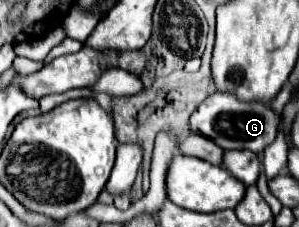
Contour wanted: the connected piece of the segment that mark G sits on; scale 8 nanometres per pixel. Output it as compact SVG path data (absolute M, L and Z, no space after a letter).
M231 93L209 95L189 117L191 131L215 141L221 149L249 149L253 153L261 153L275 139L277 123L279 115L273 113L269 105L243 103L237 101L237 97L233 97Z

